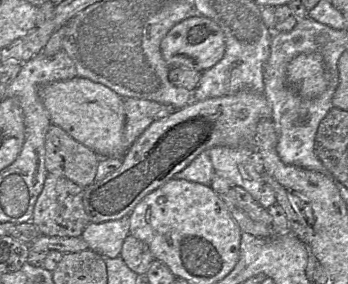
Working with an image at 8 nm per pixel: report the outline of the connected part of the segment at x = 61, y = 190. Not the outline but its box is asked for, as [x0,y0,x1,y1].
[32,173,90,237]

